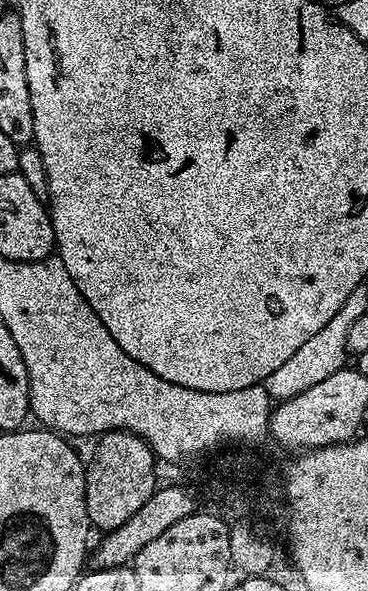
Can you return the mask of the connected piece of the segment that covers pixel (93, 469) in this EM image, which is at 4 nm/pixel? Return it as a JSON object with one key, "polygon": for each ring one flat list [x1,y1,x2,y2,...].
{"polygon":[[104,431,98,436,96,443,99,444,92,449,91,460,88,458,85,463,87,468,85,509,89,513,92,528,96,532,106,533,125,525,125,521,129,521,129,517,133,517,133,513,137,513,141,505,145,505,145,501,153,497,153,493,157,490,157,482,155,483,157,456,150,445,143,440,142,435,135,435,131,431]]}

